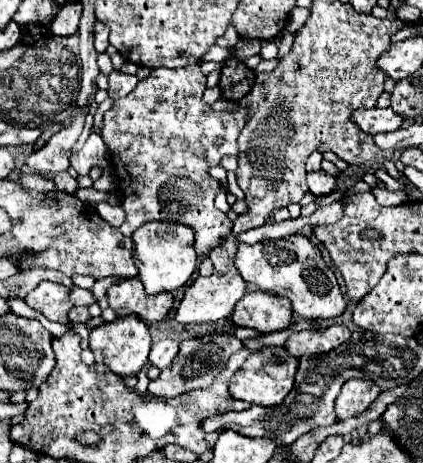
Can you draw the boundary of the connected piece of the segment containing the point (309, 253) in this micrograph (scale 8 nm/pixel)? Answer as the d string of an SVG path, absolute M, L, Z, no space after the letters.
M293 234L279 240L263 240L257 244L239 244L235 266L245 282L253 282L277 296L285 296L293 304L293 312L307 318L337 318L345 312L345 298L341 294L335 270L325 264L319 246L303 236Z

